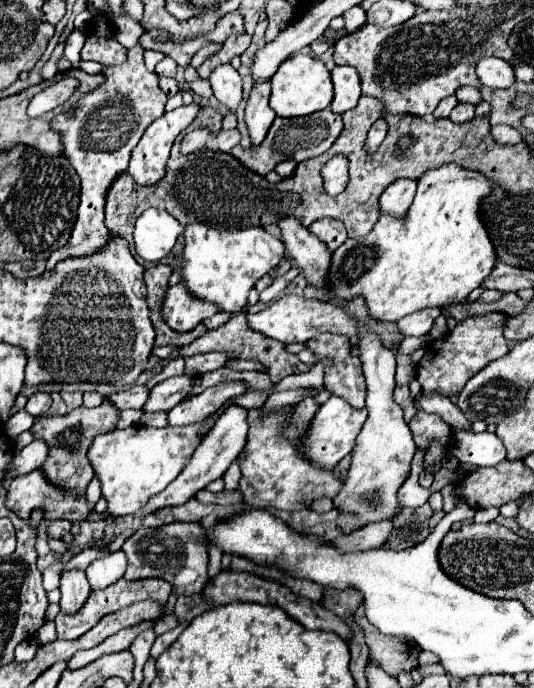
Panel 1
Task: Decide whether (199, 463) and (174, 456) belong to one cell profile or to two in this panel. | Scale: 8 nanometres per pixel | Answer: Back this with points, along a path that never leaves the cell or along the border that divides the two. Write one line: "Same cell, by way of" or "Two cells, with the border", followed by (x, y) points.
Two cells, with the border (159, 493), (164, 491), (165, 487), (177, 478), (177, 475), (180, 475), (182, 468), (189, 462), (190, 456), (193, 455), (203, 437)

